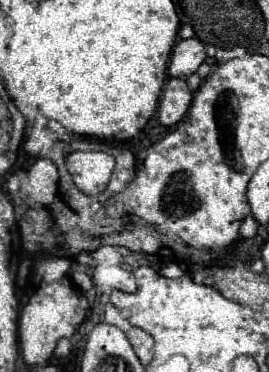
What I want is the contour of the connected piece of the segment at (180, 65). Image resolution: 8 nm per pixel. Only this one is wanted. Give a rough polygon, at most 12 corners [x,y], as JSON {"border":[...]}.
{"border":[[197,38],[179,40],[169,62],[173,78],[189,78],[205,62]]}

